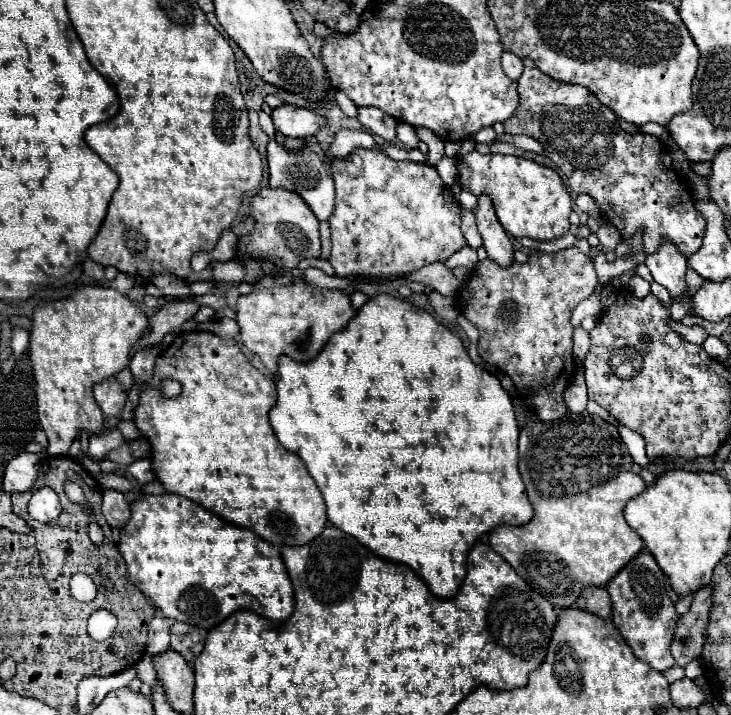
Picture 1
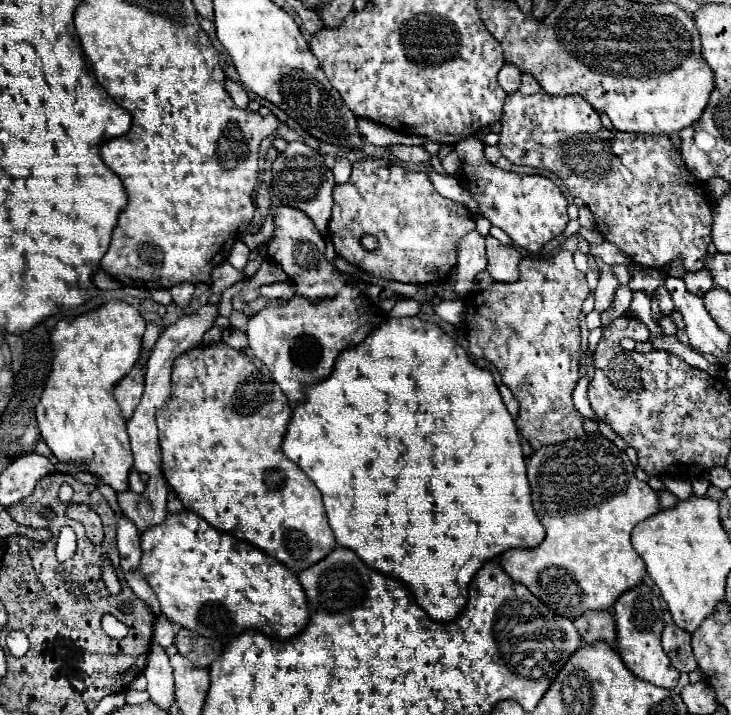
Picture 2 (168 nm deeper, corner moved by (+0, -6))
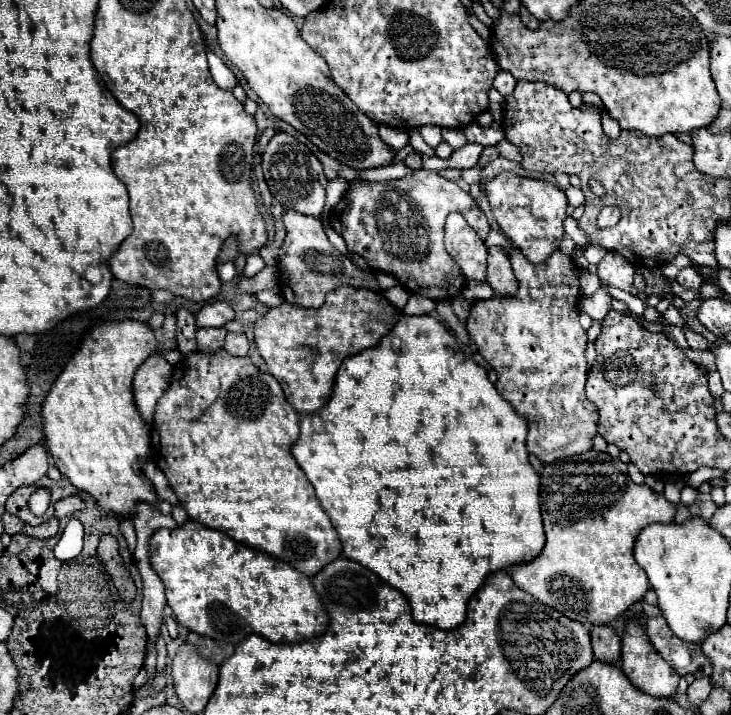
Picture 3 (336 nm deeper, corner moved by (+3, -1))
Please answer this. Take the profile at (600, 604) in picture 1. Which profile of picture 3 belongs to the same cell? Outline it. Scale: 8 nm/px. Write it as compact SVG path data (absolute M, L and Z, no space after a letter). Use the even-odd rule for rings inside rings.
M609 625L591 627L591 643L597 661L617 665L621 659L621 639Z

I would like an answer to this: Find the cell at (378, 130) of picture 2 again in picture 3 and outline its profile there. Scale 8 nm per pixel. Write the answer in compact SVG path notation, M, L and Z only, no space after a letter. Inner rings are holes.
M423 125L419 131L421 131L427 145L437 147L441 143L441 129L437 125Z

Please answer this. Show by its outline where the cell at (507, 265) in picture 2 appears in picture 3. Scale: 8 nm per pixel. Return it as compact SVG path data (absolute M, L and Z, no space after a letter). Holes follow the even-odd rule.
M489 247L487 283L493 287L495 295L513 295L517 291L517 279L501 247Z

